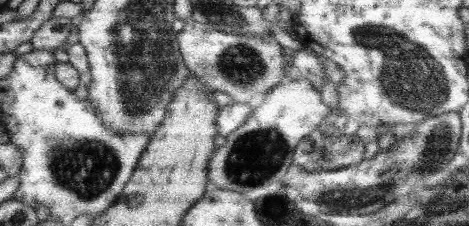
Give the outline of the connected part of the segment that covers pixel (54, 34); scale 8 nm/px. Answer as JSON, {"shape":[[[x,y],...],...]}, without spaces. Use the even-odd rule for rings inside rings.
{"shape":[[[49,18],[31,34],[28,42],[35,51],[52,51],[57,47],[62,47],[71,30],[76,31],[71,19]]]}

